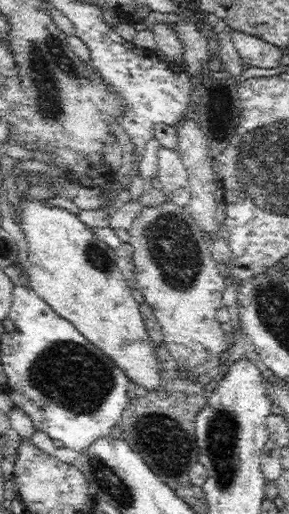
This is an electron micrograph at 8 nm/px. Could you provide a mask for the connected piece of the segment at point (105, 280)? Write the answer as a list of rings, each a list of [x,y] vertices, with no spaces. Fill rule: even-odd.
[[[21,198],[21,209],[22,209],[22,223],[19,227],[22,229],[25,235],[26,243],[28,244],[28,265],[27,275],[29,277],[29,285],[31,288],[40,296],[52,309],[64,319],[71,321],[76,329],[84,335],[88,341],[92,342],[98,349],[100,349],[108,358],[114,361],[116,366],[120,367],[121,370],[124,370],[124,374],[128,376],[133,385],[140,384],[140,386],[154,391],[158,384],[160,383],[161,371],[159,366],[159,361],[156,358],[156,346],[152,343],[150,339],[148,330],[146,329],[143,317],[139,311],[139,305],[136,301],[136,298],[133,296],[133,288],[127,284],[125,281],[124,274],[121,272],[119,265],[117,264],[115,254],[115,249],[110,248],[104,241],[101,241],[95,234],[92,232],[92,226],[85,223],[83,219],[79,219],[78,215],[66,211],[66,209],[60,209],[60,207],[50,207],[44,200],[26,200],[26,198]]]

